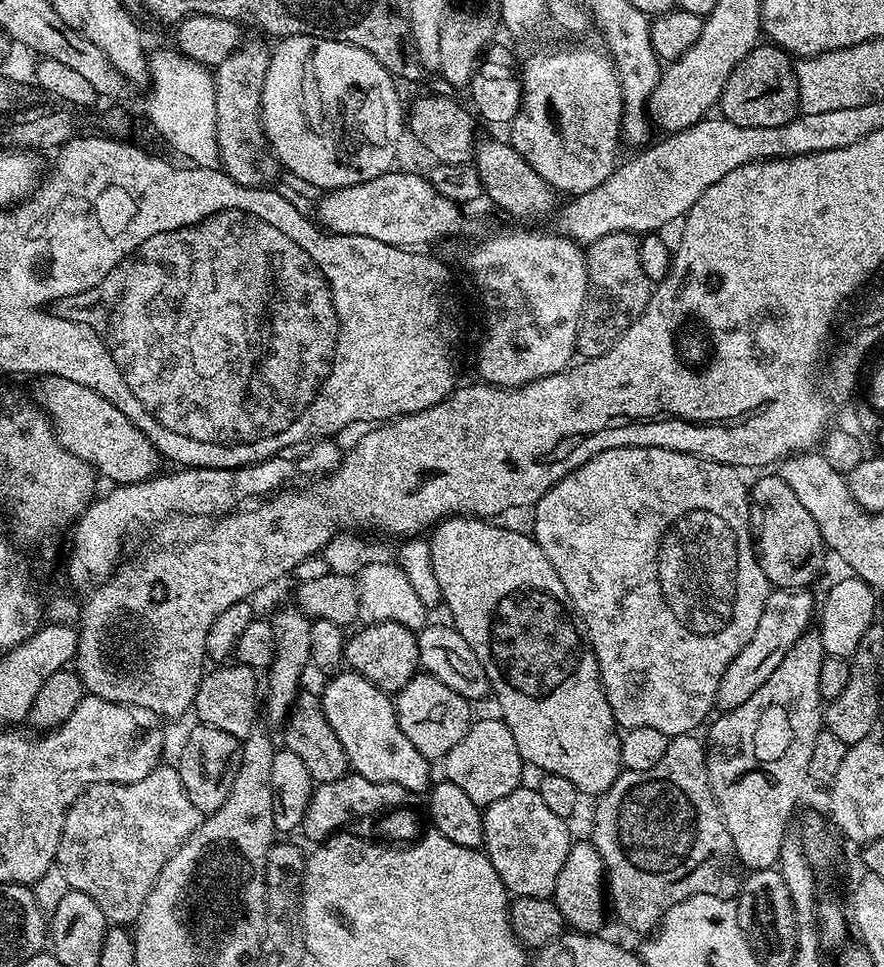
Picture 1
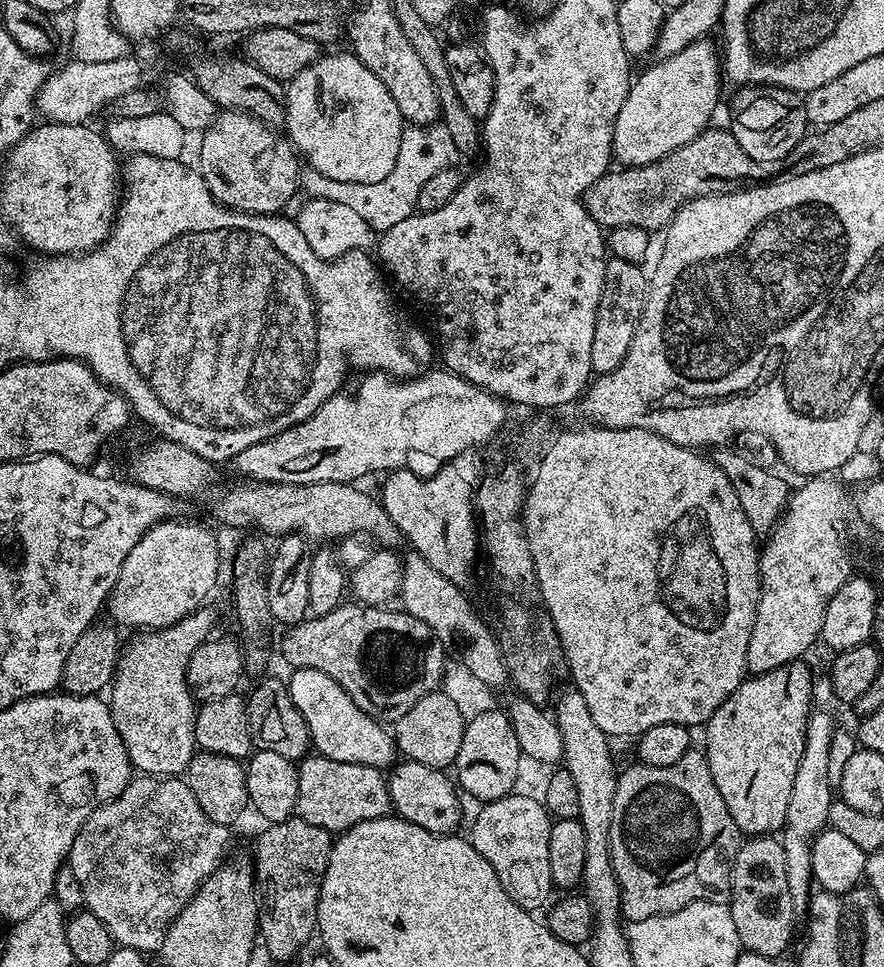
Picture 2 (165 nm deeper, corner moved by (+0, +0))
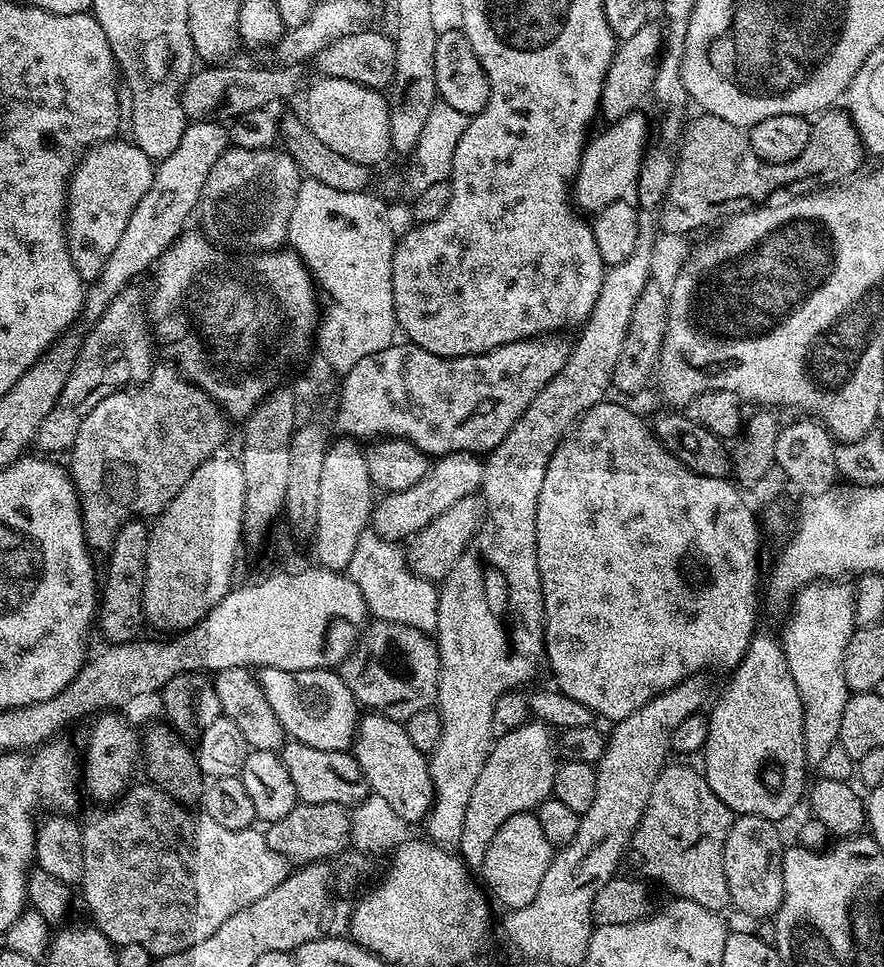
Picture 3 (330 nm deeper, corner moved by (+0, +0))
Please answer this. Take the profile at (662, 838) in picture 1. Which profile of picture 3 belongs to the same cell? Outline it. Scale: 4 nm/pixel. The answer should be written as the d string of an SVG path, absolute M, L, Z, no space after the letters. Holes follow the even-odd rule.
M665 767L660 777L654 782L654 790L650 794L650 802L642 814L636 827L636 833L628 844L626 864L637 877L661 884L669 888L673 897L690 902L698 902L698 906L706 906L706 910L723 913L729 907L728 879L724 869L724 843L734 819L731 808L726 807L722 798L710 790L708 780L703 771L692 768Z

